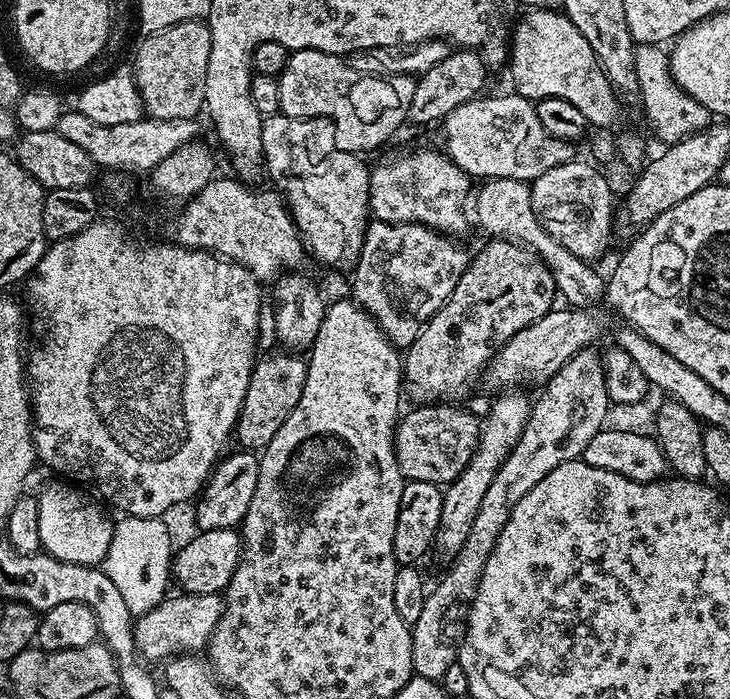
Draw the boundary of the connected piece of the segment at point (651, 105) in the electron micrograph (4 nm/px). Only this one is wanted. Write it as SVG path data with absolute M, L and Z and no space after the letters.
M641 44L636 50L636 69L638 70L638 82L640 83L639 99L644 100L644 112L656 131L656 136L664 140L665 145L676 144L693 136L713 123L712 113L706 110L694 98L690 98L674 82L670 69L670 56L661 45Z

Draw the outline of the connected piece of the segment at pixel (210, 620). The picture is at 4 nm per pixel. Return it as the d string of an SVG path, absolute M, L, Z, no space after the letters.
M217 594L169 595L144 616L135 617L136 651L145 661L167 662L181 654L196 654L207 649L208 640L214 634L224 613L224 601Z

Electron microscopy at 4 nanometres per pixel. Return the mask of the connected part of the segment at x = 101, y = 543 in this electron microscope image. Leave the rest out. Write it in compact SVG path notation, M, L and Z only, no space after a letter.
M56 478L53 484L46 485L38 492L40 547L55 560L93 566L103 565L106 550L110 550L114 520L104 513L103 503L97 502L91 495L88 497L87 494L89 495L83 487L60 478Z

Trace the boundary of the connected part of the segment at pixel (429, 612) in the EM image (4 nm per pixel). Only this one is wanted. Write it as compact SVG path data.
M583 348L574 354L574 358L570 358L558 374L551 376L539 392L540 397L531 405L528 421L514 450L510 450L494 474L494 482L490 482L486 495L482 497L482 506L478 506L478 515L474 518L474 526L470 526L466 543L456 556L451 557L448 573L436 585L431 585L422 614L416 624L411 625L412 670L422 678L443 681L446 670L457 663L460 644L464 641L464 626L468 623L482 570L486 570L486 562L498 542L498 534L502 534L502 526L510 522L514 506L518 506L518 502L522 502L522 498L530 494L530 490L534 490L550 470L562 462L581 459L587 443L605 427L610 401L604 362L599 351L596 353L592 348Z

